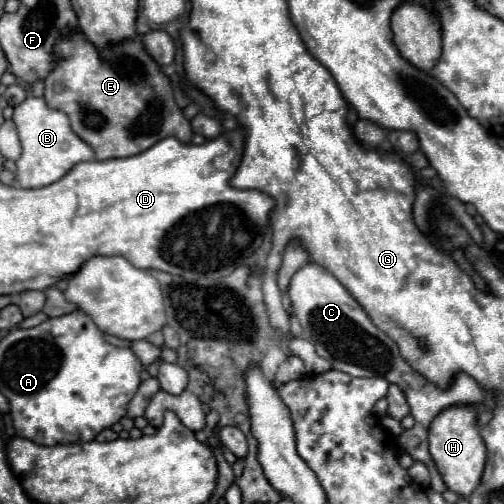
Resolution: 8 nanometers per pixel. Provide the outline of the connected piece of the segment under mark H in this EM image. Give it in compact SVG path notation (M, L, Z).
M451 406L443 410L429 428L429 452L437 464L437 470L447 484L447 488L459 496L471 496L471 492L481 482L485 468L485 444L481 440L479 428L475 424L477 412L471 406Z

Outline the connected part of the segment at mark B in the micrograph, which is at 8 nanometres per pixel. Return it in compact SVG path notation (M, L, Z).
M27 96L25 102L15 106L13 122L19 132L19 140L23 144L23 154L15 162L17 170L17 184L21 188L43 188L59 178L63 178L77 162L93 160L95 152L85 144L71 128L69 128L69 118L63 112L51 110L43 98Z

